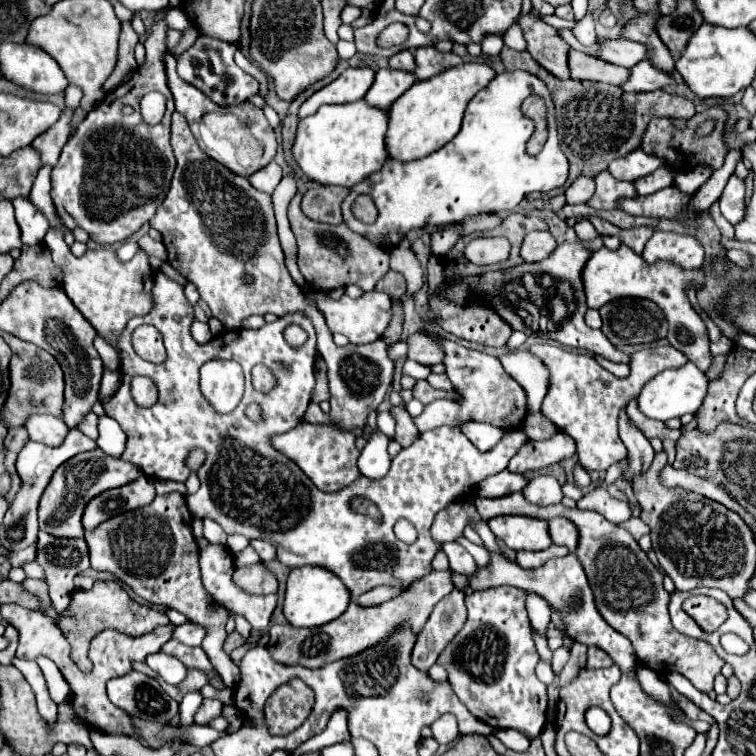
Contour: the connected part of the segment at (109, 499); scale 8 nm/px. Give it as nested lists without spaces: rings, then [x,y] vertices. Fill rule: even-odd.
[[[143,475],[123,487],[115,487],[115,489],[107,489],[101,495],[93,497],[83,511],[83,529],[91,531],[97,525],[101,525],[103,521],[131,511],[131,509],[139,509],[147,503],[151,503],[151,499],[155,497],[155,487],[153,487],[153,479]]]

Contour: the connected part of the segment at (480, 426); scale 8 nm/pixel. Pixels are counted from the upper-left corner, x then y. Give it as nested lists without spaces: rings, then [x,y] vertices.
[[[469,421],[461,425],[461,431],[467,435],[467,439],[479,449],[479,451],[489,451],[493,449],[505,433],[509,431],[521,431],[521,427],[517,429],[501,429],[501,427],[491,427],[485,423],[477,423],[477,421]]]

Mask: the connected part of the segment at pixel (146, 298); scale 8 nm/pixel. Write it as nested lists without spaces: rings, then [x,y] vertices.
[[[59,229],[47,231],[45,245],[51,249],[55,265],[63,271],[63,289],[67,297],[109,345],[115,347],[117,335],[123,333],[123,327],[131,317],[151,311],[153,271],[145,263],[139,265],[139,257],[133,257],[129,263],[119,263],[115,251],[111,249],[95,249],[87,251],[83,257],[75,257]]]

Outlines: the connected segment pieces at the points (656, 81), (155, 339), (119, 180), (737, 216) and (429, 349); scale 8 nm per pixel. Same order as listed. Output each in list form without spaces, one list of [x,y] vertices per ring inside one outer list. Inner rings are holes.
[[[645,59],[629,69],[629,79],[623,81],[619,87],[625,93],[643,93],[643,91],[661,89],[663,85],[677,83],[677,81],[681,81],[681,79],[663,75],[661,71],[655,71],[655,67],[651,67],[651,63],[647,63],[647,59]]]
[[[141,325],[133,331],[132,345],[142,359],[147,359],[151,363],[161,363],[167,357],[163,339],[161,339],[159,331],[151,325]]]
[[[159,11],[155,17],[153,27],[149,27],[149,35],[145,37],[145,49],[147,49],[147,59],[145,63],[135,71],[135,75],[111,91],[87,117],[85,121],[77,127],[77,131],[71,135],[67,145],[61,151],[59,163],[51,171],[51,199],[61,215],[61,219],[73,229],[81,227],[89,233],[89,237],[99,243],[99,245],[109,245],[109,243],[119,243],[129,239],[133,233],[141,229],[143,223],[149,223],[157,211],[157,207],[163,203],[171,177],[175,171],[175,157],[169,145],[169,123],[171,123],[171,113],[173,113],[173,97],[167,87],[167,79],[163,73],[163,53],[167,51],[165,47],[165,33],[167,25],[163,21],[165,11]],[[149,91],[159,91],[167,97],[167,111],[161,121],[161,125],[155,127],[143,127],[141,115],[139,115],[139,101],[145,93]],[[131,105],[133,113],[131,115],[121,115],[121,107]]]
[[[735,173],[729,177],[729,183],[725,185],[725,191],[719,199],[721,213],[731,225],[737,225],[745,219],[747,205],[745,205],[745,181],[739,179]]]
[[[413,333],[407,337],[407,359],[413,359],[421,365],[435,365],[443,361],[443,351],[435,337],[427,333]]]

